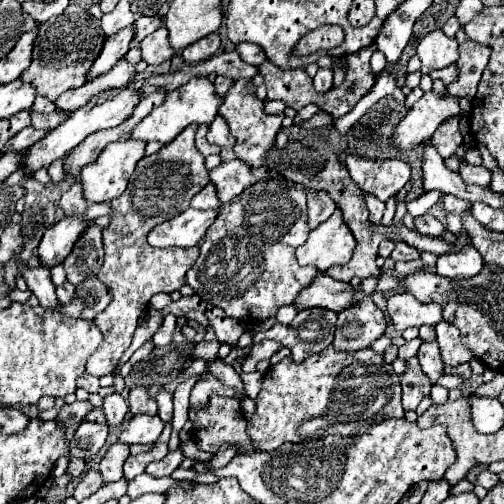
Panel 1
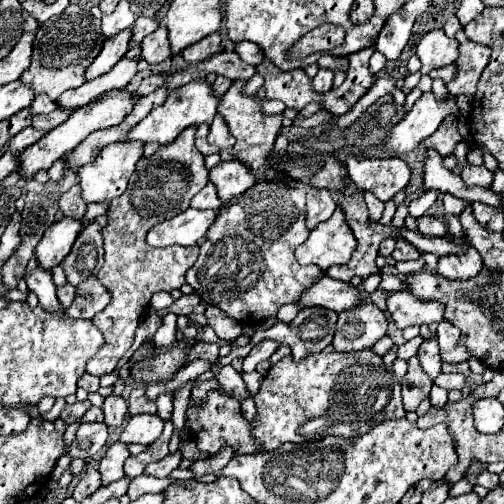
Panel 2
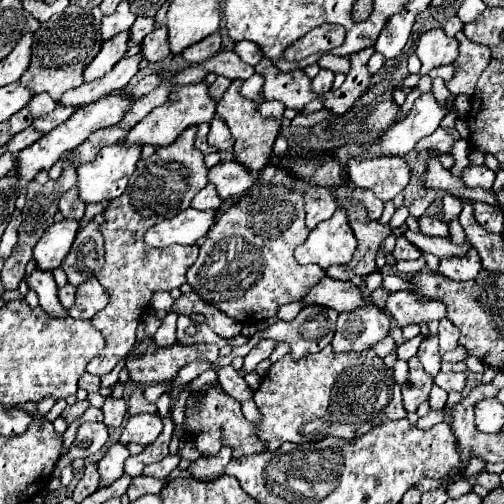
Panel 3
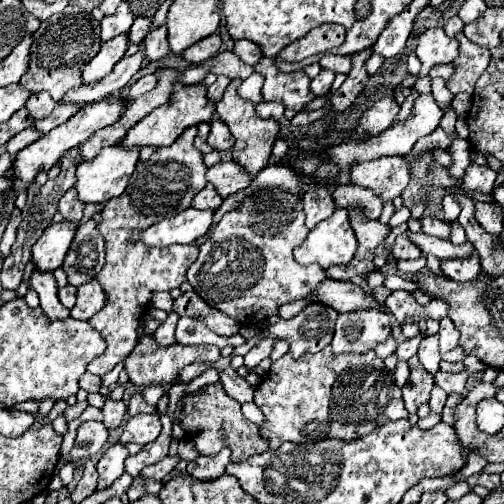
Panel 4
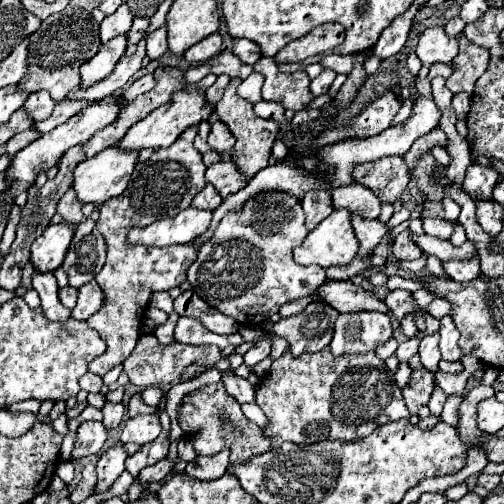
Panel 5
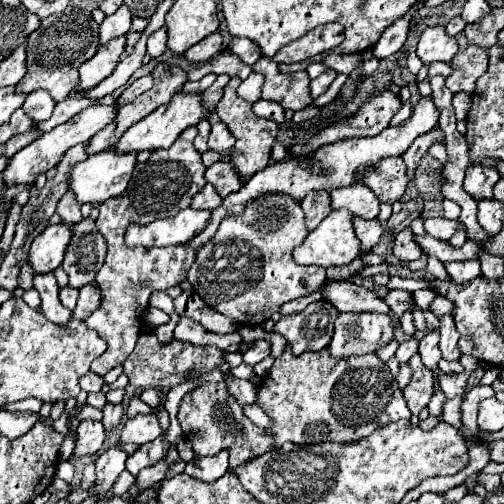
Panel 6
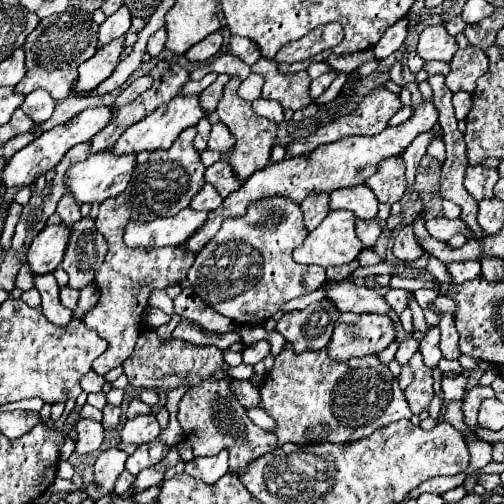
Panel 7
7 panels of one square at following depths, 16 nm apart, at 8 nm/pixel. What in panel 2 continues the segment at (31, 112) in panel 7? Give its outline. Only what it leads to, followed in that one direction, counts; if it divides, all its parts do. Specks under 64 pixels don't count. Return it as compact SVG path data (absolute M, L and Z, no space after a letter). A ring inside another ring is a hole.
M36 96L34 98L34 102L32 102L32 106L30 106L30 112L32 114L50 114L52 110L56 108L56 104L52 102L52 100L48 100L48 96Z

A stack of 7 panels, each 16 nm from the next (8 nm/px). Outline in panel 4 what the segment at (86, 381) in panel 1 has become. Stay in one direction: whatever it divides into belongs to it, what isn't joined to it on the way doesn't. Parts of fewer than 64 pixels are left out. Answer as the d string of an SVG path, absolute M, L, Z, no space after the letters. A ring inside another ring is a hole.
M86 372L82 378L80 378L80 388L84 388L86 392L98 392L100 390L100 378L98 376L94 376L94 374L90 374L90 372Z

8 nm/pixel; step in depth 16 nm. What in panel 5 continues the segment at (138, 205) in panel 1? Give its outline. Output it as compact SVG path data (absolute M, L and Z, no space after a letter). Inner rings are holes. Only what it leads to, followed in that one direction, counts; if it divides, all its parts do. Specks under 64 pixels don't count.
M196 126L186 128L172 146L154 150L154 154L146 162L142 164L138 162L124 194L104 202L100 208L98 232L106 240L106 264L96 274L96 280L104 288L106 302L94 316L88 318L88 324L90 328L100 332L108 348L88 366L88 372L92 374L104 376L116 364L124 362L132 354L132 348L136 346L138 340L138 328L140 328L138 318L142 318L142 314L146 312L152 292L170 290L186 282L186 270L196 260L198 248L190 244L144 248L144 244L132 246L126 242L128 228L134 226L146 228L156 220L176 216L178 212L186 210L192 198L206 186L204 178L206 166L202 162L202 154L194 148L196 132L198 132Z

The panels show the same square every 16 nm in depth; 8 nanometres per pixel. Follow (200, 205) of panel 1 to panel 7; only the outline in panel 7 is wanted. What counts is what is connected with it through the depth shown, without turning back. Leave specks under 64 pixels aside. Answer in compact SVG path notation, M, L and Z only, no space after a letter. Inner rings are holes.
M204 184L204 188L192 198L190 208L194 210L216 210L222 204L220 194L212 188L212 184Z

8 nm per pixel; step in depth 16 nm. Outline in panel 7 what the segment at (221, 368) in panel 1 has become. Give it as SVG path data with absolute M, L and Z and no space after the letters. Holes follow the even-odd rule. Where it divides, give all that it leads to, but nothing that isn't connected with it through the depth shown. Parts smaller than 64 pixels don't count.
M228 378L228 380L230 380L230 392L238 398L242 406L260 406L258 388L250 380L236 380L236 378Z

